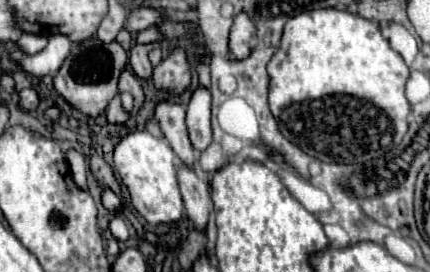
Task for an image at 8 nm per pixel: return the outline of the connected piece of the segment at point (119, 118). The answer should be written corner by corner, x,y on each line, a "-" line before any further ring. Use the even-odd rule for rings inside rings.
115,98
115,100
109,104
107,120
109,120
109,124
125,124
125,122
129,120
129,114
127,114
127,112
123,112
119,98

